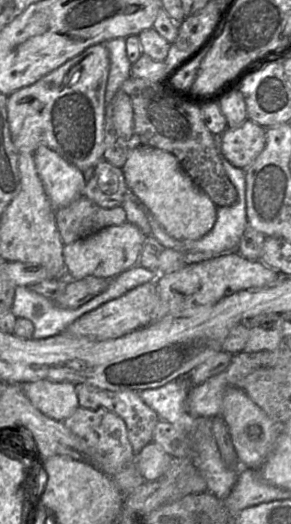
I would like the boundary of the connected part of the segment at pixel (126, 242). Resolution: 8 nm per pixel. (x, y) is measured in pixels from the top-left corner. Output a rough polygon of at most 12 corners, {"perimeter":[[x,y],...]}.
{"perimeter":[[126,221],[65,245],[68,279],[139,265],[145,237]]}

